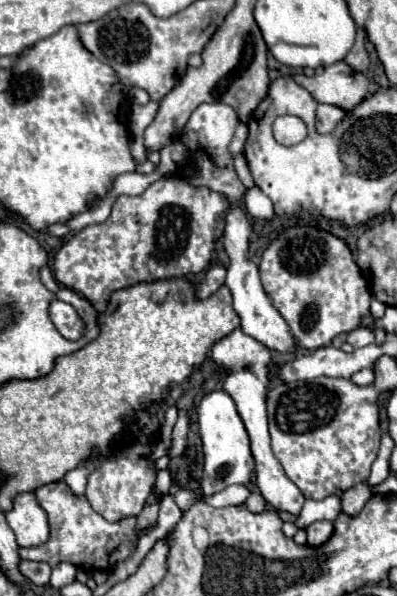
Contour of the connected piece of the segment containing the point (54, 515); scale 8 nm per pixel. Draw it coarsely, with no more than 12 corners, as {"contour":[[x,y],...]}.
{"contour":[[63,480],[35,490],[51,538],[23,560],[111,570],[135,518],[107,522]]}

